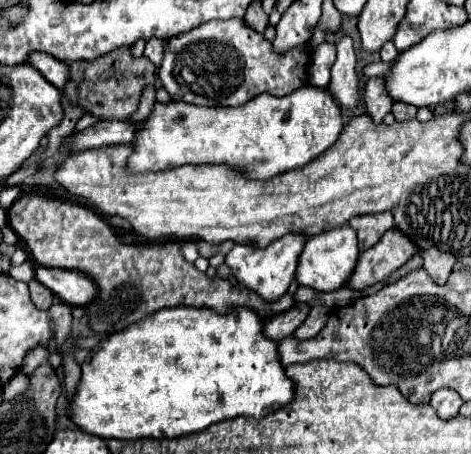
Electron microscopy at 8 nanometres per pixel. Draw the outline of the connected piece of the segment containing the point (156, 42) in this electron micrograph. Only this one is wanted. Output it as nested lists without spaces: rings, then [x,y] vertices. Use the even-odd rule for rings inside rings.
[[[152,39],[146,43],[146,49],[144,49],[144,55],[156,65],[160,67],[162,63],[162,57],[164,57],[164,43],[160,39]]]

